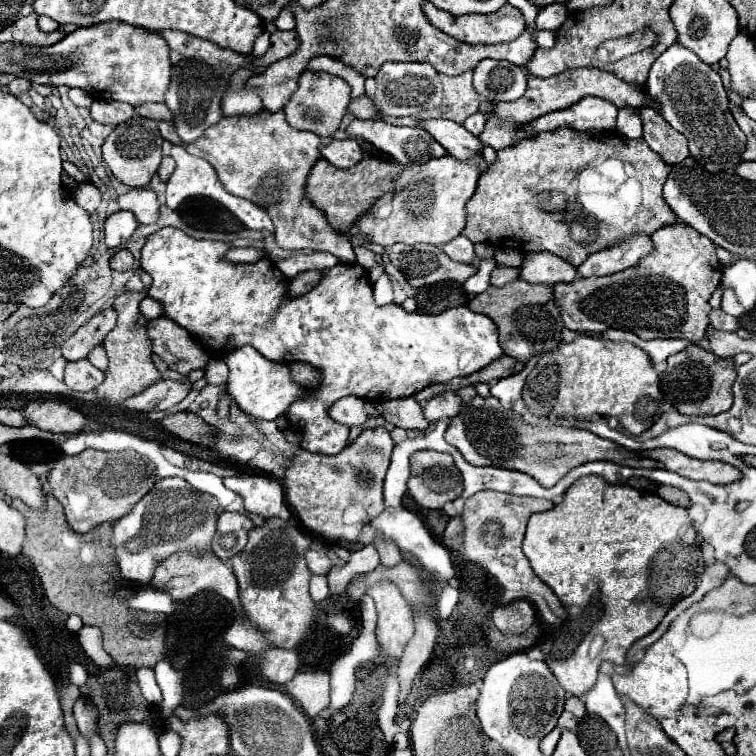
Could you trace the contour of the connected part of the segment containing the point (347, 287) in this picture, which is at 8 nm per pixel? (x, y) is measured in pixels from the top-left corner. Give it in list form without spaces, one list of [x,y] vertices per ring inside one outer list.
[[[161,228],[147,236],[139,260],[141,268],[153,278],[147,296],[157,300],[163,314],[183,326],[211,358],[221,360],[235,348],[253,346],[269,360],[285,364],[309,362],[313,368],[321,370],[323,380],[315,396],[293,402],[287,412],[291,428],[303,434],[301,446],[309,452],[337,454],[347,446],[349,428],[337,424],[327,414],[327,408],[339,398],[357,396],[375,402],[407,398],[429,384],[445,384],[457,376],[469,376],[503,356],[497,340],[497,326],[487,316],[471,312],[467,306],[455,306],[441,314],[409,314],[397,304],[377,306],[373,302],[369,274],[357,264],[337,264],[325,272],[323,280],[313,290],[303,296],[291,296],[287,292],[287,278],[269,258],[261,258],[253,264],[233,264],[225,258],[229,248],[231,244],[227,242],[197,240],[177,228]]]

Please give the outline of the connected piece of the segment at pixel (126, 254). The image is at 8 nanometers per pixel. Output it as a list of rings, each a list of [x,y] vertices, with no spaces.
[[[123,248],[123,250],[119,250],[119,252],[115,252],[111,256],[109,264],[111,264],[113,270],[131,270],[135,266],[135,258],[133,258],[133,254],[129,250]]]

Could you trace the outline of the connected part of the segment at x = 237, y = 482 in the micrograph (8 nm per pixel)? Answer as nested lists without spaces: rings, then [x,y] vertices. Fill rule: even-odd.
[[[249,474],[225,478],[223,484],[235,490],[245,500],[245,510],[267,518],[291,518],[291,510],[285,502],[285,492],[279,480],[265,474]]]

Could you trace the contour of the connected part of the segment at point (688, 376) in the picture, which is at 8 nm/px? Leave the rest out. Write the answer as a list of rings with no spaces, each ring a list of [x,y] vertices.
[[[687,346],[685,350],[667,358],[667,370],[659,376],[663,398],[677,408],[681,414],[721,414],[733,406],[733,382],[735,366],[729,358],[717,358],[715,354],[699,348]]]

